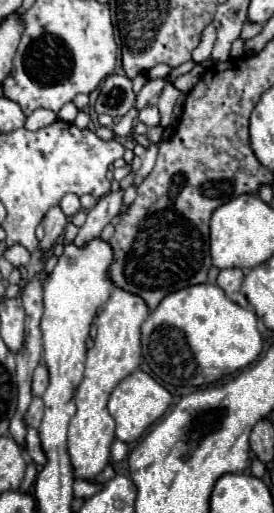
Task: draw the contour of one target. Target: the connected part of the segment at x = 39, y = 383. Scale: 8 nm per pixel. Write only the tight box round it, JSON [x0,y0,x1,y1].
[32,365,50,397]

